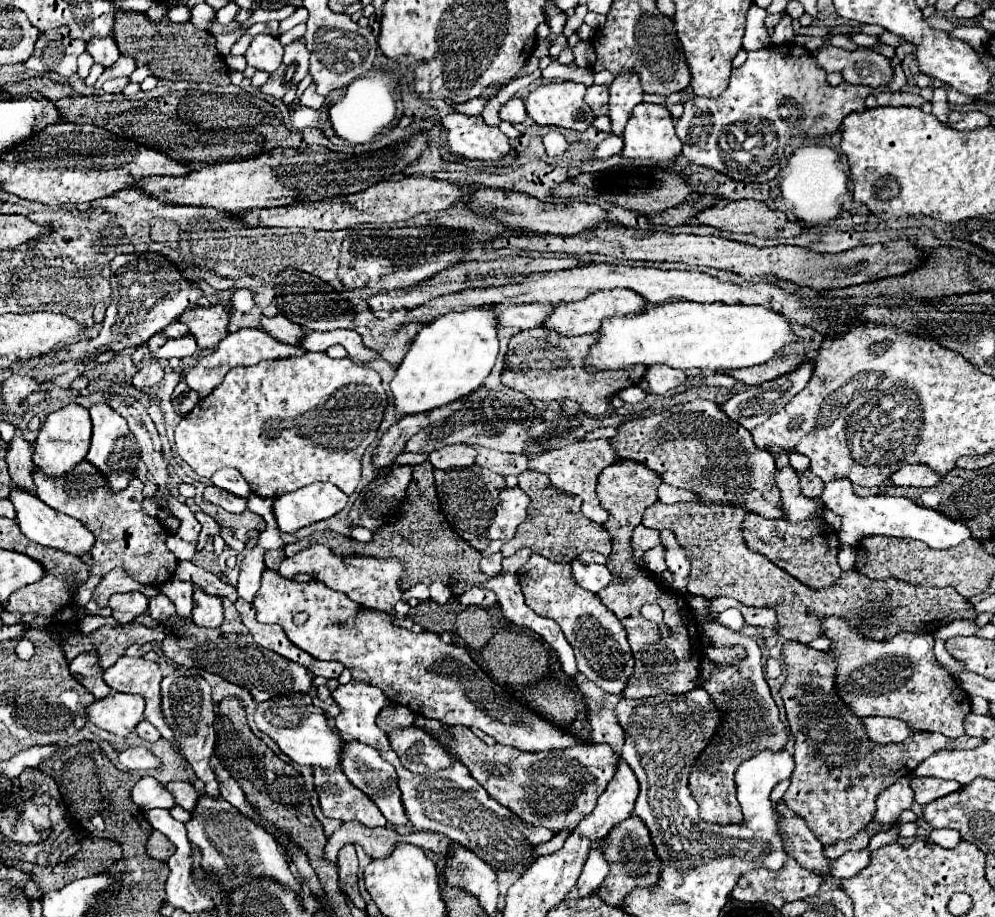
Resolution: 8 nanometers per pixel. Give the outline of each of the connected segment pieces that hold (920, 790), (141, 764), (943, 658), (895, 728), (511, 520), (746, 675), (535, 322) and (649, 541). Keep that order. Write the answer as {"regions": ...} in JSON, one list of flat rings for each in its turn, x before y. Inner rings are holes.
{"regions":[[[910,774,908,778,910,778,910,786,914,790,914,800,922,806,962,788,958,782,942,780,942,778,918,778,914,774]],[[132,746,120,752,120,762,128,770,150,770,150,768,160,768,160,758,156,758,148,748,142,746]],[[936,640,936,646,934,646,934,654,936,654,936,660,948,670,952,672,954,676,958,676,960,672,966,670,966,666,962,666,962,662,958,662,948,650,946,650,946,640]],[[870,716,870,718,864,718,864,724,866,724,868,738,870,738,872,742,878,742,878,744,904,742,904,740,908,740,912,734,916,734,914,730,910,730,910,726,906,726,906,722,902,722,902,720,898,720,898,718]],[[516,486,516,488,504,488,500,492,500,504,496,508,496,518,492,526,488,528,490,540,502,540,508,542,514,538,516,528,526,518,526,508,530,504,530,498]],[[716,622,704,624,698,628,702,636,708,636,714,646,742,646,744,658,738,664,714,664,714,670,710,674,710,682,706,682,704,690,710,694,710,702,720,712,720,726,710,740,710,744,702,750,698,756,694,768,690,770,688,784,690,792,694,794,698,802,698,812,704,822,716,822,718,826,724,824,742,824,742,810,738,806,736,798,736,782,734,774,738,766,746,760,750,760,754,754,760,754,762,750,778,752,784,750,788,744,788,732,782,720,778,718,778,706,770,694,770,688,764,680,762,670,762,652,758,644,752,638,746,638,738,632,730,632,724,626,716,626]],[[536,302,522,306,506,306,498,316,498,326,514,326,520,330,542,326,546,314,550,314,552,308,554,304,536,304]],[[638,526,634,530,634,536,632,538,634,538,634,560,636,560,636,564,638,564,640,570,646,570,648,572,646,562,644,562,644,554,650,548,654,548,654,546,660,544,660,532,658,530,644,528,644,526]]]}

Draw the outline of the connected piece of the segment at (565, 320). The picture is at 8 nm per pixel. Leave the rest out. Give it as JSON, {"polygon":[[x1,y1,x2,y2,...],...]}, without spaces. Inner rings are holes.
{"polygon":[[616,288,610,292,596,292,590,294,588,298,580,300,580,302,572,302,572,304,558,304,558,308,548,316,548,320,544,322,546,328,556,330,564,336,580,336,580,334,596,334,602,328,602,322,606,318,612,318,612,314,642,314,642,310,648,310,650,304,640,296,634,294,634,290,626,290,626,288]]}

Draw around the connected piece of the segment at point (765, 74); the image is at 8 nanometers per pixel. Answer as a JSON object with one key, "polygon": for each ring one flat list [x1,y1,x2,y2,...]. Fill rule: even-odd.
{"polygon":[[770,44,748,52,748,60,732,70,730,84,718,98,696,96,688,100,676,124,676,136,682,140,682,154,690,162,728,174,726,162,722,162,722,150,718,150,718,138,722,138,726,126,764,118,772,122,772,130,778,134,778,146,786,146,790,138,814,138,836,132,850,112,862,112,866,108,864,100,870,92,870,86,830,86,826,72,820,70,816,58,800,44]]}

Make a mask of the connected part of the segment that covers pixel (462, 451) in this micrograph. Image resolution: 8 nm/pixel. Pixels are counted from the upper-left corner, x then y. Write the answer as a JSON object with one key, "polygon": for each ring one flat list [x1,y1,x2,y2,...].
{"polygon":[[456,444,456,446,444,446,442,450,434,450,428,460,432,462,434,468,442,468,442,470,448,470,448,468,454,468,454,466,470,466,474,464,474,458,476,458,476,450,470,448,470,446,462,446,462,444]]}

